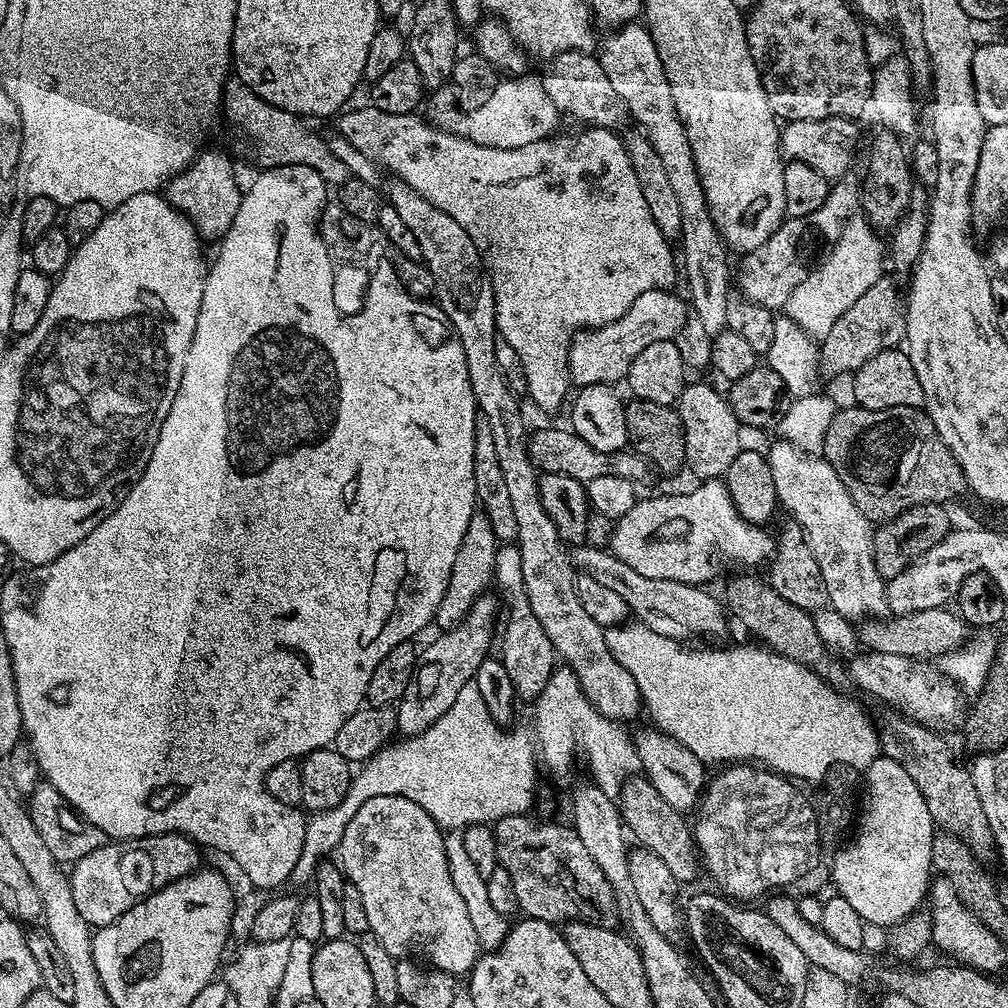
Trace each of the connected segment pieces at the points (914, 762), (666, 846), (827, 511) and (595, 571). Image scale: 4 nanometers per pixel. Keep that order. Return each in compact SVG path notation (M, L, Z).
M894 714L879 725L880 747L883 755L894 758L914 778L926 806L930 806L933 825L943 831L954 834L970 846L970 850L981 862L988 862L994 856L994 841L990 822L986 822L986 810L978 798L978 790L972 781L972 773L956 761L952 748L940 737L935 728L928 728L917 720L911 720L903 714Z
M643 774L629 775L624 785L620 787L620 795L618 797L618 807L620 816L624 819L625 829L629 833L632 832L637 836L639 843L647 848L649 852L658 854L658 858L662 858L662 862L666 862L666 866L670 869L670 874L674 874L677 882L684 880L692 880L696 876L696 864L698 868L698 849L694 839L693 829L688 824L685 817L678 810L674 810L674 806L670 806L670 802L666 802L662 798L662 794L658 794L658 790L654 790L654 786L648 781L648 777Z
M785 439L774 440L773 444L766 448L766 455L770 462L770 474L774 474L776 499L779 507L783 511L785 508L792 515L789 517L799 524L814 558L818 558L818 570L822 570L822 580L826 582L828 604L851 622L883 617L888 612L888 602L884 598L886 581L878 574L878 566L874 562L873 521L868 520L862 510L858 510L854 498L850 498L846 486L823 455L804 452Z
M586 542L571 549L570 559L577 573L596 579L609 590L615 590L625 600L629 613L657 634L688 642L691 636L704 636L707 632L720 632L724 628L725 605L717 597L716 601L708 593L707 587L662 578L646 578L630 570L630 566L626 566L626 562L622 562L608 548L592 548Z

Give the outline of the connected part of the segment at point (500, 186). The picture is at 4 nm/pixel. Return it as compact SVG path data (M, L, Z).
M371 106L356 108L353 112L345 111L339 117L340 128L338 134L351 145L356 146L362 154L371 156L379 162L387 171L392 171L399 180L406 182L410 190L418 190L422 198L426 198L442 214L450 214L466 234L474 242L485 261L486 271L492 282L494 298L496 299L496 331L499 339L510 342L514 346L518 358L522 362L524 377L528 383L527 395L544 412L556 412L569 399L568 388L570 389L570 377L568 375L568 346L570 334L577 330L589 328L600 328L603 324L614 322L622 318L630 310L634 298L646 294L646 290L663 288L665 290L673 287L676 276L678 280L678 260L672 257L673 245L662 234L652 214L650 206L646 206L646 198L642 198L642 186L638 186L638 178L634 174L634 166L628 157L628 150L623 139L616 137L617 133L611 128L597 128L595 126L585 127L585 132L576 132L573 136L560 136L553 134L545 140L530 142L529 145L520 146L517 149L496 149L490 146L476 145L470 142L467 136L456 136L453 132L446 132L443 128L437 128L423 115L407 112L406 114L394 114L383 112Z

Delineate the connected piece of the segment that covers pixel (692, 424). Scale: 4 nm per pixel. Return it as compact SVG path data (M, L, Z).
M685 383L678 401L678 411L686 438L686 468L700 476L696 478L701 481L723 477L730 470L730 462L734 462L734 458L738 458L742 451L742 425L732 412L725 393L708 384Z

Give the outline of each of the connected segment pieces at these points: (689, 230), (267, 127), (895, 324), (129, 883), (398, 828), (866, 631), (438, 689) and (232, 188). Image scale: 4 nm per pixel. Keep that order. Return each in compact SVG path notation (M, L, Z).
M633 22L621 24L608 37L603 37L598 48L598 59L602 70L606 70L606 78L614 86L618 98L622 98L627 115L632 116L640 123L639 131L654 146L658 153L658 159L662 161L662 167L674 194L678 198L678 207L682 210L682 230L679 243L684 244L684 260L682 256L682 276L688 279L688 292L692 295L690 308L700 319L704 332L708 338L714 338L718 333L728 327L726 322L726 302L728 293L734 284L734 268L728 265L730 249L720 237L720 231L714 226L710 218L710 210L706 202L706 194L702 190L702 182L698 178L698 166L694 162L694 150L690 150L690 138L686 138L686 130L682 126L682 118L678 118L678 110L674 110L674 97L670 95L670 82L666 82L666 70L662 70L662 58L658 58L658 46L654 46L654 38L649 34L643 23Z
M230 76L224 84L221 105L224 118L227 118L241 133L241 154L254 162L258 166L257 169L277 168L284 165L308 165L318 172L325 184L334 188L349 179L348 169L328 150L327 141L309 132L301 117L266 103L235 76Z
M888 274L881 276L836 322L830 332L819 341L819 371L825 376L840 376L843 372L855 374L874 354L887 348L900 348L906 334L905 297L896 289Z
M180 832L106 842L94 850L94 854L86 854L86 858L71 865L74 903L93 929L105 928L126 914L139 900L197 871L201 867L199 851L196 841Z
M379 796L370 798L350 818L340 839L338 863L344 869L348 882L358 886L362 903L366 908L368 931L375 934L378 942L397 958L419 958L431 967L443 968L457 978L471 972L482 953L478 934L470 923L470 914L462 894L454 887L450 878L450 866L446 862L444 849L445 833L434 817L405 796Z
M947 607L931 608L921 612L911 612L905 616L893 615L891 618L880 618L875 622L864 622L859 625L859 639L871 651L911 656L913 658L938 658L947 652L953 652L965 643L966 625L955 611L948 612Z
M479 596L464 620L453 628L441 631L437 640L419 649L414 674L394 708L401 737L419 736L434 722L438 722L438 718L442 718L442 714L454 706L462 686L473 683L478 666L493 651L492 631L496 628L496 602L498 604L497 597L493 596Z
M201 151L192 165L171 177L166 185L166 198L205 241L222 238L226 230L230 230L230 222L234 222L234 214L238 214L241 195L242 184L236 181L236 168L224 152Z

